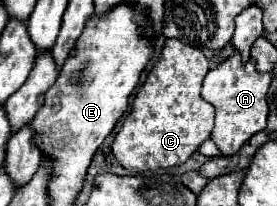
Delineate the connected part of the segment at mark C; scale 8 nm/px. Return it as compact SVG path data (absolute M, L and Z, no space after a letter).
M177 38L165 42L159 60L131 104L131 112L115 134L113 154L123 168L147 172L183 164L211 136L215 108L201 98L201 84L207 72L209 60L199 48Z

